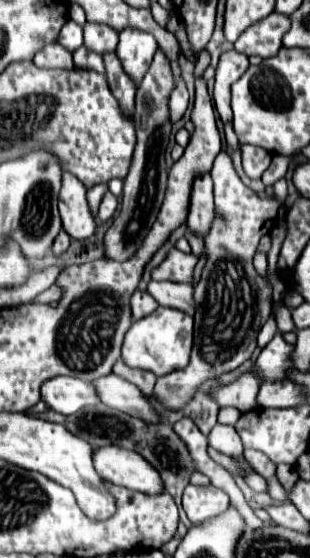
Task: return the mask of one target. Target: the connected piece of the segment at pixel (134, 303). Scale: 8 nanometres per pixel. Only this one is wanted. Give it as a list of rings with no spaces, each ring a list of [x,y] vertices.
[[[133,292],[131,296],[131,318],[133,320],[139,320],[139,318],[145,318],[147,314],[151,314],[159,304],[147,294],[147,292]]]

